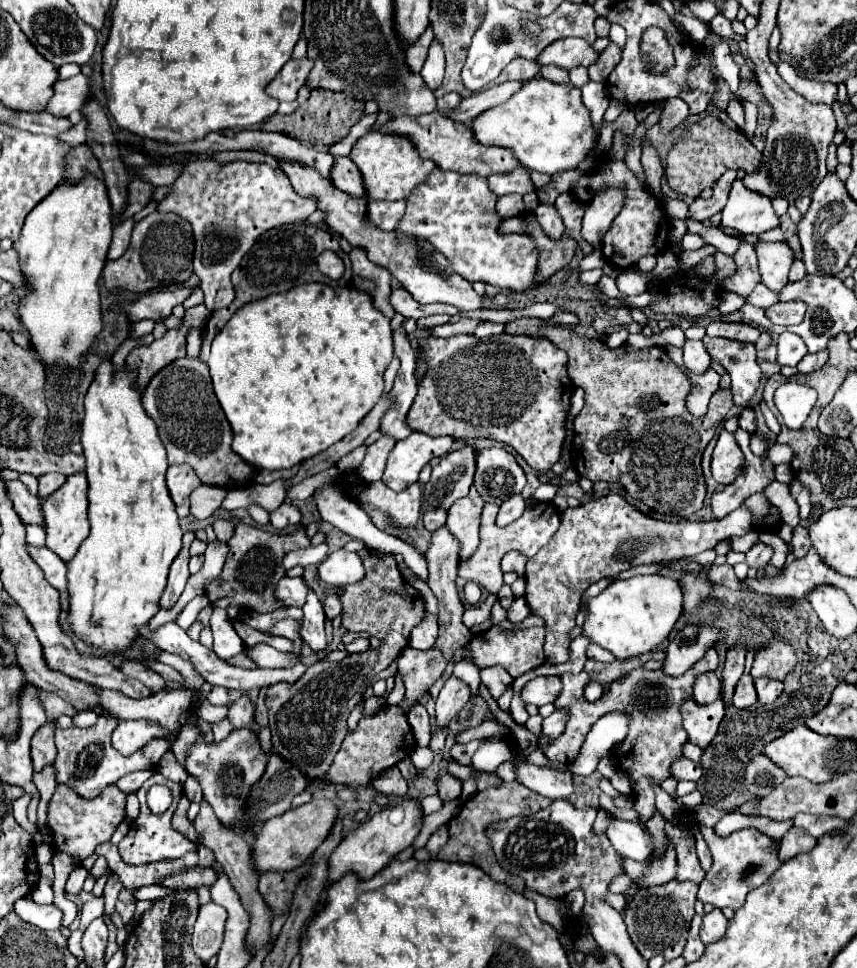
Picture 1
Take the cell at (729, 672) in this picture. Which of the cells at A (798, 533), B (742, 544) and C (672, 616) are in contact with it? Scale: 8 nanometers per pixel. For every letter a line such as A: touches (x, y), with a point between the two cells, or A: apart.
A: apart
B: apart
C: apart

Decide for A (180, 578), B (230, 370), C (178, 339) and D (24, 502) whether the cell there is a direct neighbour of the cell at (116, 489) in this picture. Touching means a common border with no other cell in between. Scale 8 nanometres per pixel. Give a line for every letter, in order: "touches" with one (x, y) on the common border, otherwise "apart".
A: touches (169, 569)
B: apart
C: touches (135, 378)
D: apart

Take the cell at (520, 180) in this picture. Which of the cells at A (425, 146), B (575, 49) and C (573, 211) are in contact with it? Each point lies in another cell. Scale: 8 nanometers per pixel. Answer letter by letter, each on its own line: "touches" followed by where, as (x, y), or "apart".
A: touches (503, 172)
B: apart
C: apart

